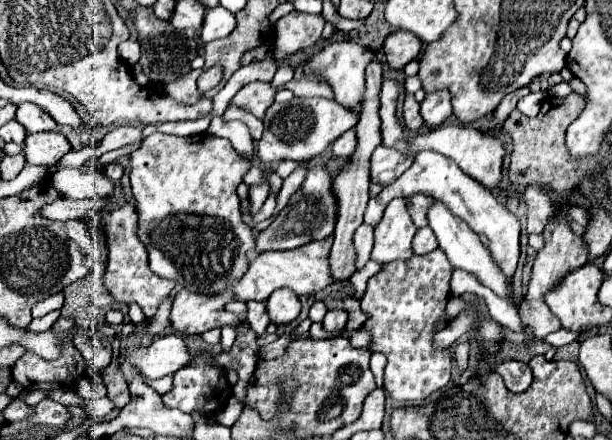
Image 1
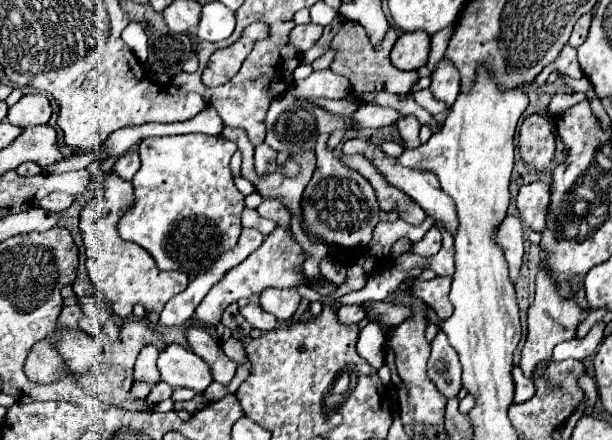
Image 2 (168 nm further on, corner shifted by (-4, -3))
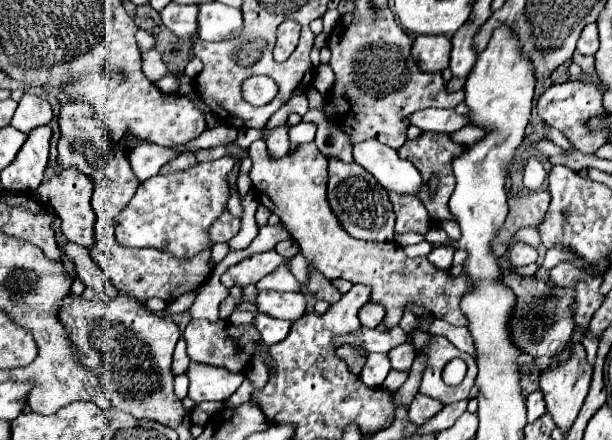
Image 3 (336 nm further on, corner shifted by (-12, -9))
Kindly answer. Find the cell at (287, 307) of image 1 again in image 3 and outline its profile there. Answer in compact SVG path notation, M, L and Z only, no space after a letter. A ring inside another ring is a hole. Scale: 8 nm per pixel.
M262 290L256 298L256 308L262 314L282 320L298 320L306 310L306 300L302 292L272 292Z

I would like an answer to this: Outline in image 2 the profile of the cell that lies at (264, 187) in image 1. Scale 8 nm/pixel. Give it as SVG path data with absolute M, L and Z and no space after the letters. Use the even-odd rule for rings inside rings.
M260 144L256 148L256 174L266 176L272 174L274 170L276 170L276 152L270 146Z

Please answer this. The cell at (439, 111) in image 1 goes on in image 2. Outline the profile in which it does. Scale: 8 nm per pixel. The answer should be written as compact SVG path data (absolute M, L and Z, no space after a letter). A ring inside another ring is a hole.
M440 60L436 72L432 74L430 92L438 102L444 102L446 108L450 108L456 102L460 94L460 74L450 62Z

